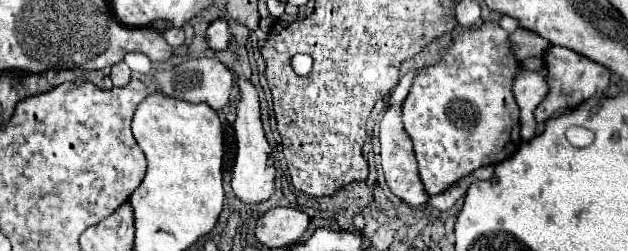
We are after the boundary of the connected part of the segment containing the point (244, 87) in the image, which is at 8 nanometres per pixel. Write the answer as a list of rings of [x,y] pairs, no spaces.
[[[241,75],[235,77],[235,85],[239,87],[239,101],[237,101],[237,119],[233,123],[235,135],[237,135],[237,157],[233,165],[233,179],[231,187],[235,195],[245,205],[257,205],[267,201],[275,191],[275,165],[271,157],[271,147],[267,143],[263,123],[261,123],[261,109],[259,109],[259,97],[253,83]]]

